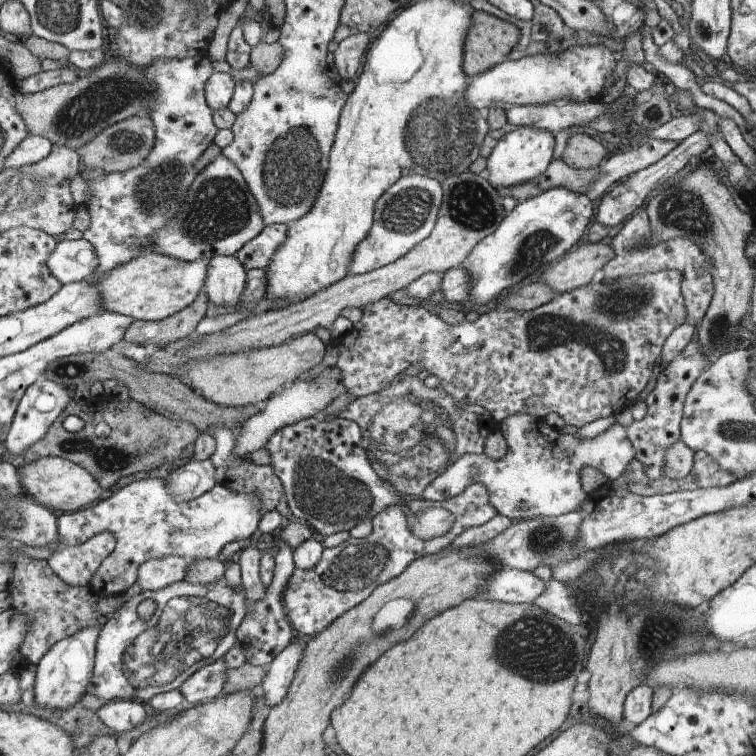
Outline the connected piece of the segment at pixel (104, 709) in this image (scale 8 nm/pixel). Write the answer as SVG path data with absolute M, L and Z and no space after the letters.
M135 700L106 701L95 713L106 726L114 730L115 736L142 726L148 718L144 703Z

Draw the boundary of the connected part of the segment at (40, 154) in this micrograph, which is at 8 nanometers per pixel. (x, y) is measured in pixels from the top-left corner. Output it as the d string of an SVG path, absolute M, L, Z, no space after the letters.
M38 135L26 136L5 161L4 170L8 170L8 168L18 170L22 166L36 164L47 156L50 156L52 149L53 143L50 140L46 140L46 138Z

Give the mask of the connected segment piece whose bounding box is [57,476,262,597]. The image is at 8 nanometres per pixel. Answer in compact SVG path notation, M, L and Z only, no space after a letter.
M148 478L128 484L105 500L77 510L72 514L62 514L57 518L58 538L66 546L80 546L101 532L110 532L116 538L116 546L110 556L98 567L94 578L89 582L93 593L98 597L123 595L126 590L137 582L138 570L150 559L162 557L181 557L187 560L198 558L215 558L221 550L231 542L245 541L256 537L262 517L261 499L252 494L236 492L222 485L214 485L206 494L202 494L188 502L176 502L166 488L165 479Z

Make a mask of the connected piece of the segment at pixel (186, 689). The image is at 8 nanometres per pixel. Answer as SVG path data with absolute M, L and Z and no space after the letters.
M222 659L201 668L180 685L180 694L192 705L214 699L223 693L227 670Z

